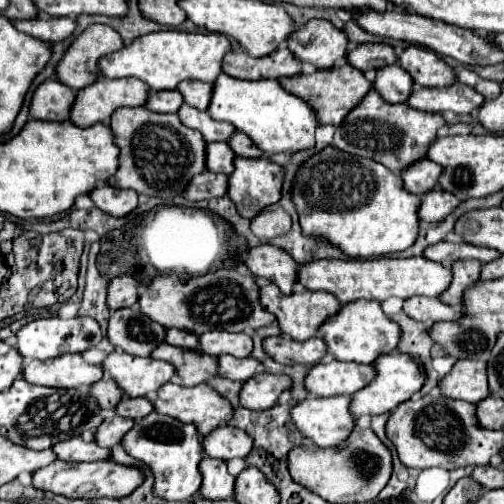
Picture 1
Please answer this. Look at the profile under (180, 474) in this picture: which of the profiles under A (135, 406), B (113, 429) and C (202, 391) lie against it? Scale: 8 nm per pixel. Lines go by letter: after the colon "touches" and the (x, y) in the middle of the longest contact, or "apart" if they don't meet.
A: touches (143, 416)
B: touches (127, 431)
C: touches (180, 421)

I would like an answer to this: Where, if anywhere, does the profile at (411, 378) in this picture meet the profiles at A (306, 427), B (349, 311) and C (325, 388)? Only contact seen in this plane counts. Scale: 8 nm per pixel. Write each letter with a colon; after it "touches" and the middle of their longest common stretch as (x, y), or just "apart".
A: touches (348, 409)
B: touches (381, 355)
C: touches (367, 383)

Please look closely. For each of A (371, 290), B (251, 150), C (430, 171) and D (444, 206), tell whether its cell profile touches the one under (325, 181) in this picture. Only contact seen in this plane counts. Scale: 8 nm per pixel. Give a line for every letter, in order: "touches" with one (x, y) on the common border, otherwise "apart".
A: touches (369, 257)
B: apart
C: touches (406, 189)
D: touches (417, 209)

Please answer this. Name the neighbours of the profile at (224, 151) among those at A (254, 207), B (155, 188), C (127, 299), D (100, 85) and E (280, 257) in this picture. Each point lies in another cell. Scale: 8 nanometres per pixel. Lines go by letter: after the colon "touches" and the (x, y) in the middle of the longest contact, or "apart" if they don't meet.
A: touches (233, 166)
B: touches (204, 157)
C: apart
D: apart
E: apart

